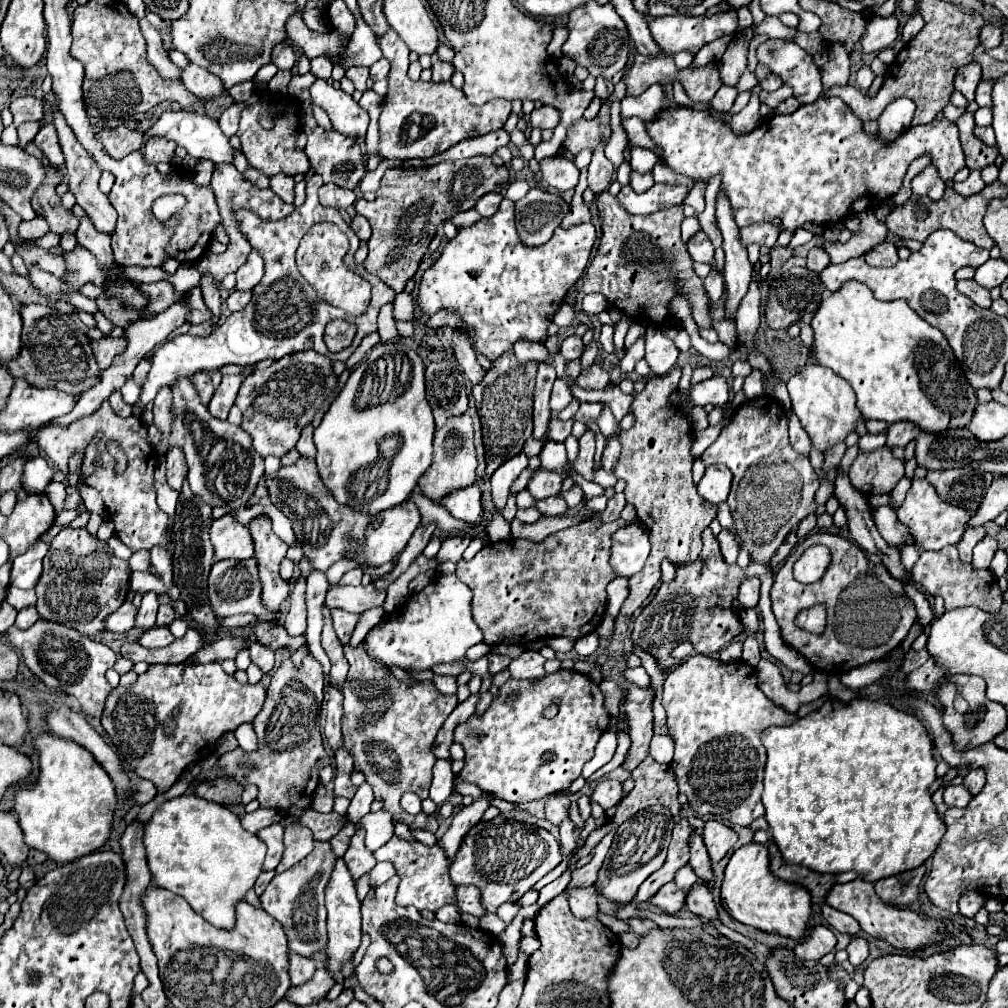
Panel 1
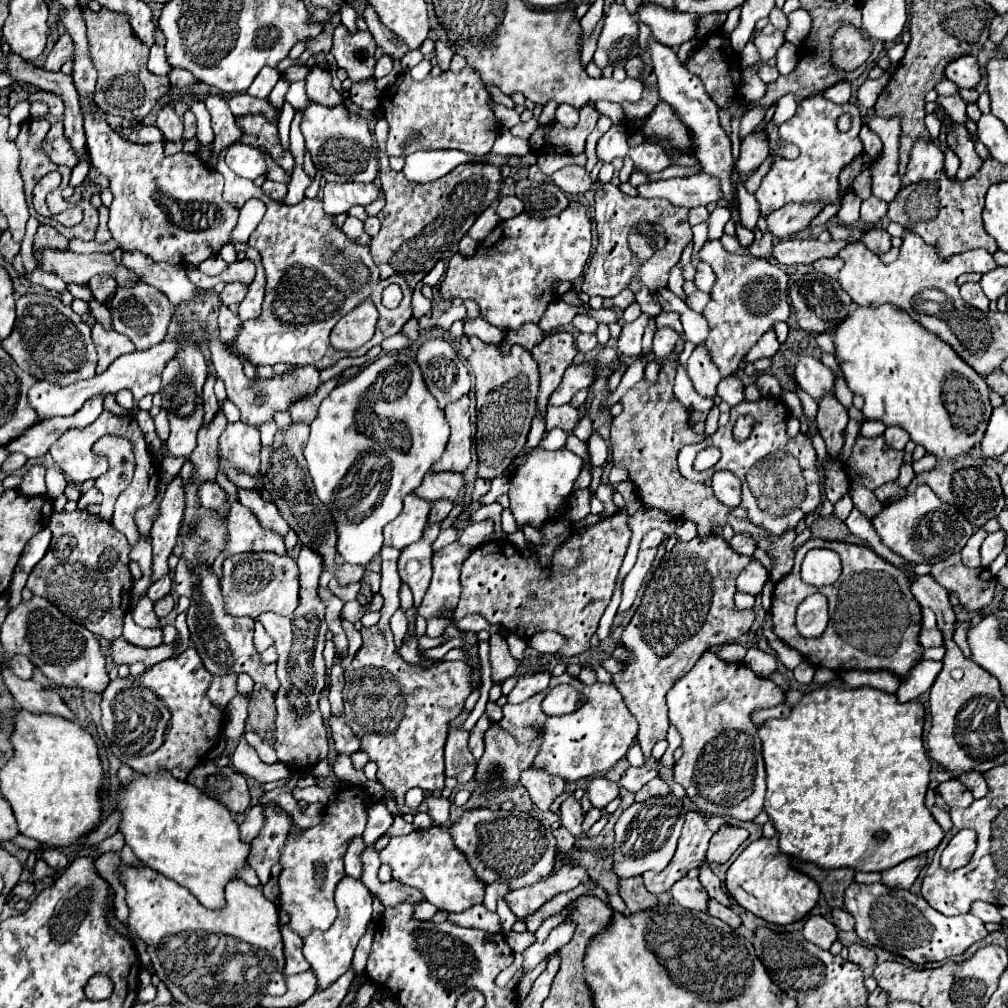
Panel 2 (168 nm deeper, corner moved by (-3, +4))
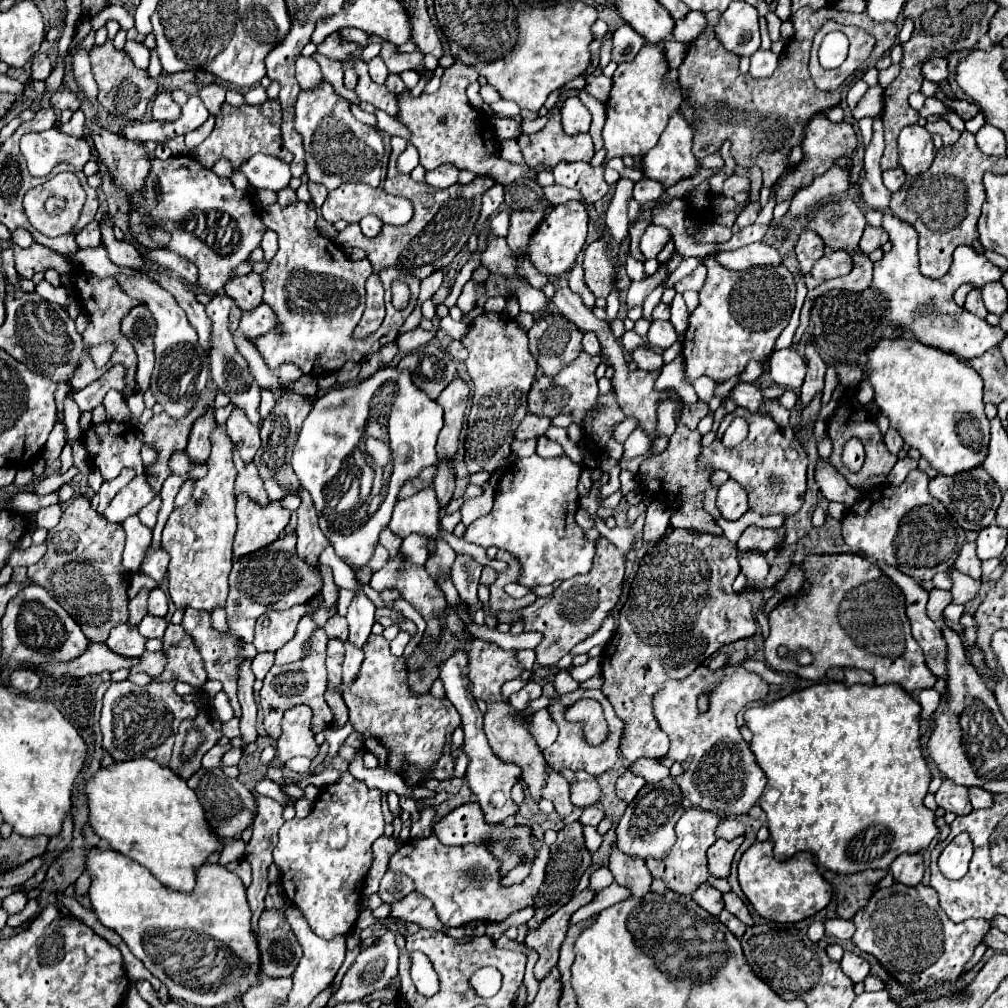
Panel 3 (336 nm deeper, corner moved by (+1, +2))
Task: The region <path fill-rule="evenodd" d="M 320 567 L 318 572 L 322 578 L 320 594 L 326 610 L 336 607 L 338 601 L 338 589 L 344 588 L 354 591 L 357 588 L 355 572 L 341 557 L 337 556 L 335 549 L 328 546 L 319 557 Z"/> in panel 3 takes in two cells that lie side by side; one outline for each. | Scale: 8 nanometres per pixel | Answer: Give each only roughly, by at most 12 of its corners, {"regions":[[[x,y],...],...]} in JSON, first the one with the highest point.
{"regions":[[[331,545],[321,553],[338,589],[357,588],[354,570]],[[320,565],[320,594],[325,609],[334,609],[338,587],[328,566]]]}

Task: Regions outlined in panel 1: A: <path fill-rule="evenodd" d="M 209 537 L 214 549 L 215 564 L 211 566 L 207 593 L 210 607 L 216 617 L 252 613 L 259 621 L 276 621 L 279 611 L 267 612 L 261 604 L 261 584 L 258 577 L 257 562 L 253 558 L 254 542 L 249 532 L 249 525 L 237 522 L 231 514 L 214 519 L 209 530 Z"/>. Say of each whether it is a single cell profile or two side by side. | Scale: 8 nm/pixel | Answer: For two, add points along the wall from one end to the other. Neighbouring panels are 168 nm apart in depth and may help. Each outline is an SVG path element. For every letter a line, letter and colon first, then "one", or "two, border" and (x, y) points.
A: two, border (252, 557), (243, 559), (226, 558), (215, 561)

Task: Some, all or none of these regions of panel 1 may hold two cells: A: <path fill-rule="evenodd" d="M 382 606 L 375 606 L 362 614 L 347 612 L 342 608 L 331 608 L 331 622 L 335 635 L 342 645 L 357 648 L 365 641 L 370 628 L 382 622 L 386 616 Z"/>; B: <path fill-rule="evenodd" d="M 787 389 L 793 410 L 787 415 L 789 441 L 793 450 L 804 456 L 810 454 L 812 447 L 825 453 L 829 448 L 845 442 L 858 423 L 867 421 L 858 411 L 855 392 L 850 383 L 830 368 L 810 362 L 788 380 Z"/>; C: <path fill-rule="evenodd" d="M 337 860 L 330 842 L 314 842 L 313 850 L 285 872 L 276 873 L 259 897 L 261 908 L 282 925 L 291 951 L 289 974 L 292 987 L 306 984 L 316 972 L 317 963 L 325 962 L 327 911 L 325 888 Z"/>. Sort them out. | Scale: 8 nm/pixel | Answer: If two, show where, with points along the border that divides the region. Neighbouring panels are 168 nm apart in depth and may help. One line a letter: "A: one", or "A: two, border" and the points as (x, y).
A: two, border (359, 615), (352, 630), (347, 644)
B: two, border (793, 411), (803, 429), (813, 446)
C: two, border (291, 952), (309, 957), (316, 963)

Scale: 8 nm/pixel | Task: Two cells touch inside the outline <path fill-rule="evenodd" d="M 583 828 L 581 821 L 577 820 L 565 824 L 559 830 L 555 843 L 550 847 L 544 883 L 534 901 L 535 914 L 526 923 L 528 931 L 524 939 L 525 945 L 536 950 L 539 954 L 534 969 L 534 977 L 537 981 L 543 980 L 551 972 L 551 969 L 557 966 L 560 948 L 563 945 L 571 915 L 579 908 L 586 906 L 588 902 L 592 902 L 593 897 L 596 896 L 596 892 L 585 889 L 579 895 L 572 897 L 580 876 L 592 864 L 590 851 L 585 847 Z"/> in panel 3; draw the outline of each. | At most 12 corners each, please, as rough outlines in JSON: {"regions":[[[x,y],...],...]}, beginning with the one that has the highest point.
{"regions":[[[581,821],[550,847],[528,931],[571,900],[592,864]],[[583,890],[527,931],[525,945],[539,954],[537,981],[557,966],[571,915],[592,902]]]}

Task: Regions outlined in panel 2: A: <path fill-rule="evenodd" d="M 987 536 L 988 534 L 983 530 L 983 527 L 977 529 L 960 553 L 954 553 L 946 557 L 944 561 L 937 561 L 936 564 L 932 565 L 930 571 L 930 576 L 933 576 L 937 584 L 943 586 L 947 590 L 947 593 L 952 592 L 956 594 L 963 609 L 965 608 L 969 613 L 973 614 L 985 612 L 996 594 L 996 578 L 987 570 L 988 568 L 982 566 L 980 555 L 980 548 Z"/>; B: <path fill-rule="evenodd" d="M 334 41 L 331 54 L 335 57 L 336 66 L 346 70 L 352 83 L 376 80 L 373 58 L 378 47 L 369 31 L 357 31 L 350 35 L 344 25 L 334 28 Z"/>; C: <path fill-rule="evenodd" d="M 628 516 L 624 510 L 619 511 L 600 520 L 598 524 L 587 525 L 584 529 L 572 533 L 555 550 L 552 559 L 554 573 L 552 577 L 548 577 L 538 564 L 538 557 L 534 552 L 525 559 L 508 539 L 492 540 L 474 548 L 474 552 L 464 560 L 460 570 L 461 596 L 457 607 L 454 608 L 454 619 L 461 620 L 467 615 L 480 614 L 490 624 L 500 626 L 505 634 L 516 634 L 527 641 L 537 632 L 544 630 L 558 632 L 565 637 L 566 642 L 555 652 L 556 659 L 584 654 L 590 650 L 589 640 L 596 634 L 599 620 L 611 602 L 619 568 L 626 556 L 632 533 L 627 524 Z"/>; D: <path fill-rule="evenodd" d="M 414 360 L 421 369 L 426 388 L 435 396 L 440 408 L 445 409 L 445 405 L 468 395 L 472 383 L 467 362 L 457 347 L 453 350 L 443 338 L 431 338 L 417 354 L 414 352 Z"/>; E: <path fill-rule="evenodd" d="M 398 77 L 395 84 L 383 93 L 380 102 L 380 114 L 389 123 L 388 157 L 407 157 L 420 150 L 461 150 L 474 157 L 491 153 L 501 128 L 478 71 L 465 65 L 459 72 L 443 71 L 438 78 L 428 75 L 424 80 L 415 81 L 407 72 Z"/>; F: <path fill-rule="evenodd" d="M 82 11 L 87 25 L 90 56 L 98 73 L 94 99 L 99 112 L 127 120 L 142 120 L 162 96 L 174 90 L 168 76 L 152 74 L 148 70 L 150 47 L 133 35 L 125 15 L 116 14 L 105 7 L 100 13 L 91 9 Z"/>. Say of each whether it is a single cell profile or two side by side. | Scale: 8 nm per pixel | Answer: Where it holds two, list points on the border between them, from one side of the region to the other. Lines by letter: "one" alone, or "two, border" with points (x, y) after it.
A: two, border (960, 553), (961, 561), (967, 567), (981, 566)
B: one
C: one
D: one
E: one
F: one

